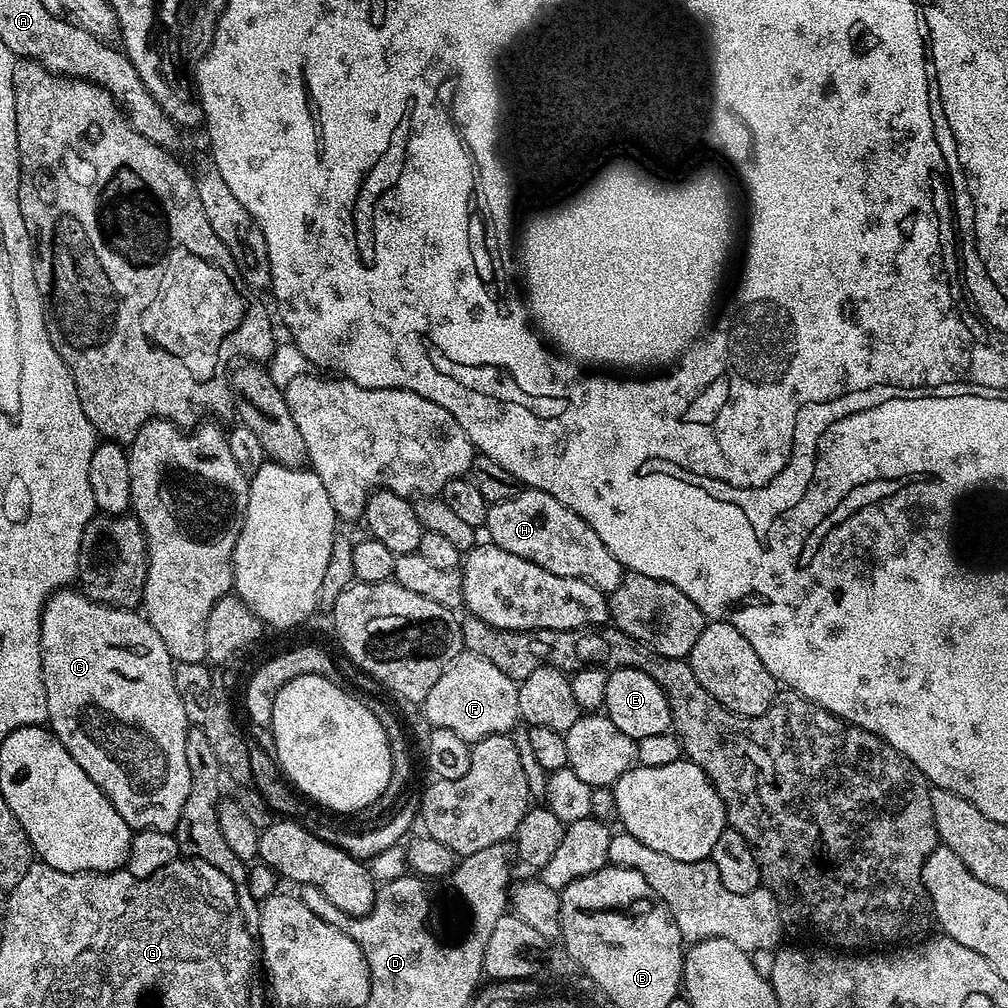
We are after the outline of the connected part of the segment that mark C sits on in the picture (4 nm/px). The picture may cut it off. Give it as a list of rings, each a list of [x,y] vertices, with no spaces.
[[[61,590],[44,606],[44,615],[40,617],[40,651],[42,653],[42,666],[44,667],[44,685],[48,699],[47,723],[50,730],[70,750],[74,762],[86,770],[86,774],[106,794],[106,798],[122,814],[122,818],[133,830],[153,828],[159,832],[172,832],[184,813],[186,798],[190,794],[191,770],[187,764],[187,734],[190,721],[186,714],[186,706],[178,694],[176,685],[176,669],[171,654],[166,650],[166,642],[158,638],[158,630],[150,626],[139,611],[127,608],[110,608],[106,604],[95,604],[93,600],[76,590]]]

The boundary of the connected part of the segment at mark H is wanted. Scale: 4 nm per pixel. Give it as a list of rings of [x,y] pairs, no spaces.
[[[525,487],[515,496],[491,505],[487,532],[495,547],[518,554],[518,558],[526,558],[542,570],[550,570],[550,574],[590,582],[605,594],[611,594],[624,581],[626,569],[610,554],[606,542],[574,510],[537,488]]]

